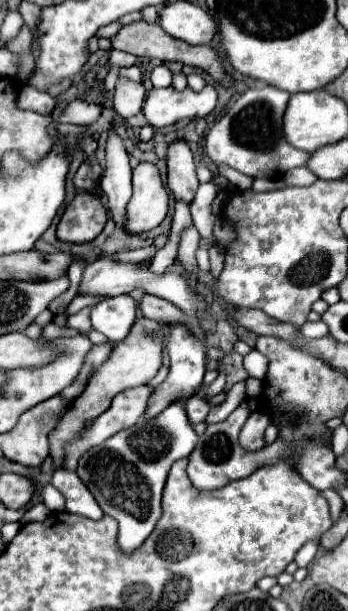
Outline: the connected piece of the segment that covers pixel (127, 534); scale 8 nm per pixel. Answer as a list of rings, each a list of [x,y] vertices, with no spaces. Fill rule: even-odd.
[[[174,402],[154,420],[140,422],[106,440],[102,444],[102,454],[82,454],[78,460],[78,476],[92,492],[104,514],[118,520],[120,530],[116,542],[120,552],[136,552],[150,536],[162,516],[160,498],[170,466],[180,458],[188,458],[196,440],[198,436],[186,418],[184,404]]]

